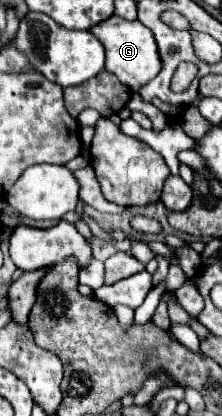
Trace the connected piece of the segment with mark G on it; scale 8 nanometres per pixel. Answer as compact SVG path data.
M109 17L107 21L95 25L91 29L91 33L103 43L105 47L105 69L113 75L117 75L117 79L127 85L131 91L139 91L147 81L151 81L159 71L161 71L161 57L159 57L159 49L155 45L155 37L153 33L141 23L141 21L127 21L123 17Z

